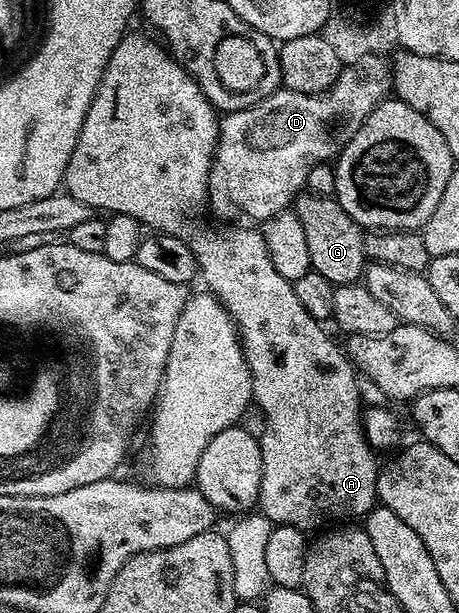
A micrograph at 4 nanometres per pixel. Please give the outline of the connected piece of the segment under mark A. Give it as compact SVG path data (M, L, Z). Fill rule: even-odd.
M134 30L127 31L126 35L122 37L121 42L116 46L116 50L112 50L112 58L108 58L108 66L104 70L104 74L100 78L100 82L98 83L98 89L96 90L96 94L92 98L92 102L88 106L88 114L84 118L84 126L80 130L80 138L76 142L76 150L72 150L72 154L68 158L68 166L66 167L66 178L64 181L65 191L72 197L76 198L80 202L84 202L88 206L92 206L95 210L102 214L113 214L119 216L120 214L128 214L132 218L136 218L142 225L144 225L147 229L157 230L160 232L167 232L168 234L172 234L173 236L180 236L183 238L188 237L188 243L190 245L190 249L192 250L192 254L196 258L196 262L198 263L198 270L200 273L201 283L208 289L210 295L215 296L216 299L222 303L226 307L227 314L233 318L234 327L238 329L238 338L242 341L242 353L244 354L244 358L248 362L248 370L252 374L252 390L254 391L254 399L253 403L258 404L260 406L260 410L264 414L264 418L266 419L266 425L264 426L264 434L260 438L260 443L262 446L262 477L260 478L260 490L258 491L258 503L257 507L260 509L261 515L269 518L271 525L277 526L279 524L283 524L284 526L296 526L297 528L301 528L303 530L311 530L310 528L316 528L315 530L321 529L323 526L329 525L331 522L346 522L351 518L349 516L358 516L358 518L364 518L369 514L370 511L376 506L376 501L378 500L378 474L380 471L380 460L377 460L375 449L370 447L369 442L366 440L365 430L363 428L363 413L364 408L363 405L359 401L359 396L357 392L357 380L359 378L359 373L356 371L353 364L351 364L349 357L346 355L345 351L341 347L338 348L334 345L334 340L329 336L328 333L325 332L323 325L316 318L312 318L312 314L308 314L308 310L304 310L304 306L300 306L300 302L296 299L296 290L294 289L293 283L291 281L285 280L284 278L280 278L280 273L276 271L276 266L272 266L272 260L268 258L268 246L264 246L264 238L262 237L261 231L257 227L254 226L246 226L250 228L194 228L190 232L190 220L186 217L186 212L194 212L198 208L198 204L206 204L208 200L208 189L210 186L210 165L214 162L214 148L218 145L218 126L220 123L219 113L212 107L212 105L208 102L208 98L204 93L200 90L200 86L188 75L184 69L180 67L174 61L174 57L170 55L169 51L157 39L153 40L150 36L145 36L142 32L134 32Z

